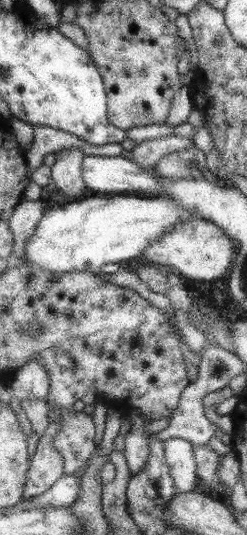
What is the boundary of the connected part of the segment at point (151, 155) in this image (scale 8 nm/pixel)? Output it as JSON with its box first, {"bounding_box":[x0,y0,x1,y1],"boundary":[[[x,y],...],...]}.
{"bounding_box":[130,134,193,170],"boundary":[[[173,134],[164,137],[155,138],[155,140],[145,140],[137,144],[130,150],[131,162],[134,162],[143,170],[153,170],[155,163],[161,157],[178,150],[183,150],[187,146],[193,146],[193,138],[185,140]]]}

